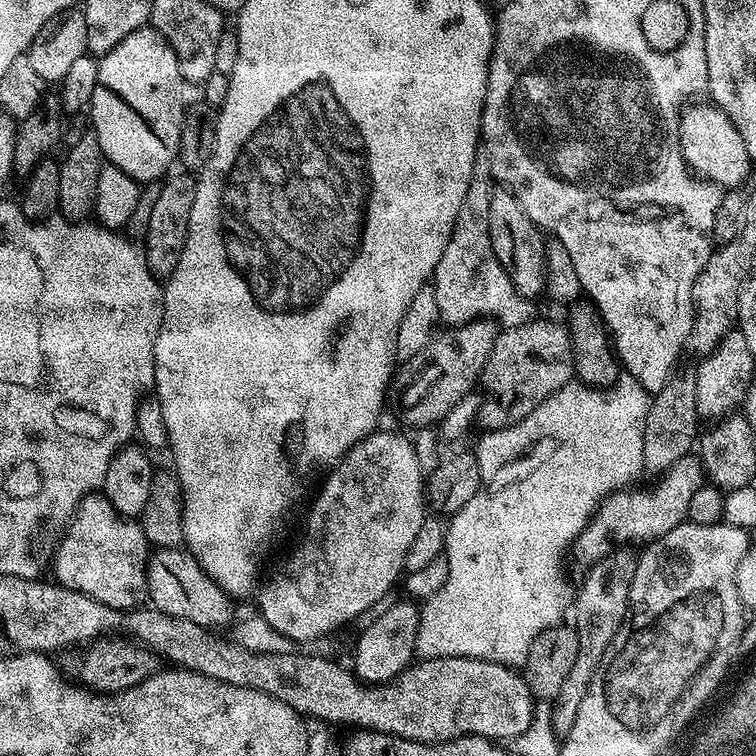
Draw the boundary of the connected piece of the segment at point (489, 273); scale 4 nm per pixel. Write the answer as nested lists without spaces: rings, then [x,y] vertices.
[[[487,162],[477,163],[462,202],[462,210],[458,210],[454,230],[446,242],[446,250],[442,250],[442,258],[438,258],[438,266],[430,281],[438,302],[438,314],[445,325],[455,326],[471,320],[491,318],[497,325],[513,328],[533,319],[533,301],[517,292],[492,249],[488,219],[493,191],[490,166]]]

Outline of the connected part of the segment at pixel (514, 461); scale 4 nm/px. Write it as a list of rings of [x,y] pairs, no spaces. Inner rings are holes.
[[[573,382],[562,386],[542,406],[535,408],[529,416],[522,418],[522,422],[512,424],[508,428],[493,428],[485,431],[485,436],[474,447],[476,465],[480,467],[480,491],[478,498],[471,500],[465,511],[451,517],[447,521],[444,533],[444,555],[448,557],[448,580],[429,600],[423,601],[419,609],[420,625],[417,627],[416,649],[421,657],[434,656],[469,656],[479,660],[493,660],[499,664],[509,666],[523,666],[528,657],[528,647],[538,638],[538,634],[545,632],[547,628],[555,628],[561,623],[560,615],[565,615],[564,586],[560,577],[553,580],[543,580],[536,576],[536,571],[551,558],[552,552],[560,556],[569,549],[575,541],[576,535],[584,529],[588,519],[595,512],[596,507],[604,497],[612,492],[618,492],[621,488],[635,485],[640,472],[645,471],[642,458],[642,434],[644,433],[644,419],[648,413],[650,403],[649,393],[645,392],[635,382],[621,383],[615,390],[597,390],[589,388],[587,384]]]

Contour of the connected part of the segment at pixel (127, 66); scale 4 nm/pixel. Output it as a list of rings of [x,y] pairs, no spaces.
[[[145,26],[134,30],[134,34],[122,38],[122,42],[114,46],[114,50],[99,57],[99,62],[100,84],[94,86],[90,105],[90,113],[92,112],[90,128],[102,146],[105,161],[115,168],[121,168],[137,182],[161,179],[169,171],[167,168],[171,166],[172,160],[174,164],[180,151],[180,131],[186,111],[186,103],[184,104],[186,81],[178,70],[178,58],[174,58],[174,50],[170,50],[166,38],[162,38],[162,34],[158,34],[155,28]]]

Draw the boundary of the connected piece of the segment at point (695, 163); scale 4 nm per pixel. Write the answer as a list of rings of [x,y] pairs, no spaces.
[[[705,102],[693,108],[685,107],[678,121],[678,141],[684,162],[697,177],[719,184],[721,189],[732,190],[748,176],[750,161],[742,134],[734,130],[728,115],[715,104]]]

